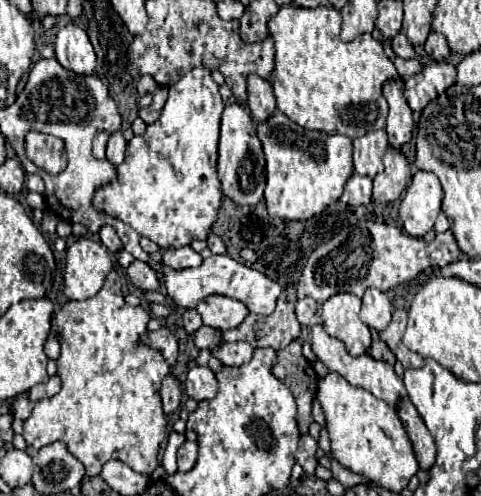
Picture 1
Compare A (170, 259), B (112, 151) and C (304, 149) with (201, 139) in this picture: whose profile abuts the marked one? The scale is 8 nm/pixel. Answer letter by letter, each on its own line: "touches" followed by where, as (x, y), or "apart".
A: touches (175, 247)
B: touches (124, 154)
C: apart

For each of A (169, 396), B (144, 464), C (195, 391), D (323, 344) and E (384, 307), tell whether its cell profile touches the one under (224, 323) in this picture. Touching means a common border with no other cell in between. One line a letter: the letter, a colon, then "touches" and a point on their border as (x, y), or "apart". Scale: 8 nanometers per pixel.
A: apart
B: apart
C: apart
D: apart
E: apart

